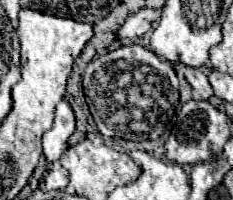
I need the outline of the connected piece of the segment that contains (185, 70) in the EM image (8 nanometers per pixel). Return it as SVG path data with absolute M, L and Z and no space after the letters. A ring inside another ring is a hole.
M174 64L174 68L180 70L180 72L186 76L186 80L190 82L190 86L198 92L198 96L200 96L202 100L210 100L210 98L212 98L212 86L210 86L208 76L206 76L204 72L200 72L198 68L182 66L182 64Z

